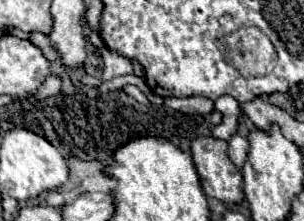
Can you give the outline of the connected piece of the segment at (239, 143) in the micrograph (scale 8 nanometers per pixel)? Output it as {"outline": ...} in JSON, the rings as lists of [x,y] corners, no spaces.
{"outline":[[[235,133],[235,135],[229,139],[227,155],[229,155],[229,159],[235,163],[235,167],[241,169],[243,163],[245,163],[245,159],[247,159],[247,139]]]}

